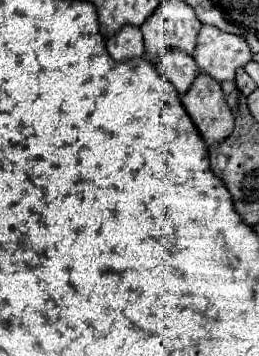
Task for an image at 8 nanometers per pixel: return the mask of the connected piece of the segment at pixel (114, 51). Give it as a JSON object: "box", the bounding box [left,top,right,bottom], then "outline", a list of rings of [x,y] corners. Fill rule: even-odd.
{"box":[106,26,144,62],"outline":[[[124,26],[116,36],[112,36],[106,42],[106,48],[108,48],[108,54],[116,62],[126,62],[126,60],[142,56],[144,54],[144,40],[142,40],[140,28]]]}

